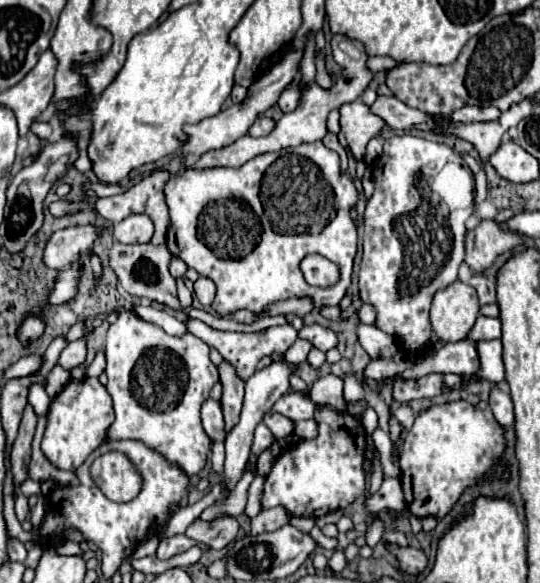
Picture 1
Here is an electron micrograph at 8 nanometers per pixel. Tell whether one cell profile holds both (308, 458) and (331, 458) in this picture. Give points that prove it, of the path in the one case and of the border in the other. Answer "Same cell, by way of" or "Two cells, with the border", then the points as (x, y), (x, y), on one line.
Same cell, by way of (325, 468)

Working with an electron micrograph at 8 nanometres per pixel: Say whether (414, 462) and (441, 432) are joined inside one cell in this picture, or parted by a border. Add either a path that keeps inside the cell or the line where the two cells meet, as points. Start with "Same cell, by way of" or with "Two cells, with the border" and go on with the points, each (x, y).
Same cell, by way of (429, 446)

